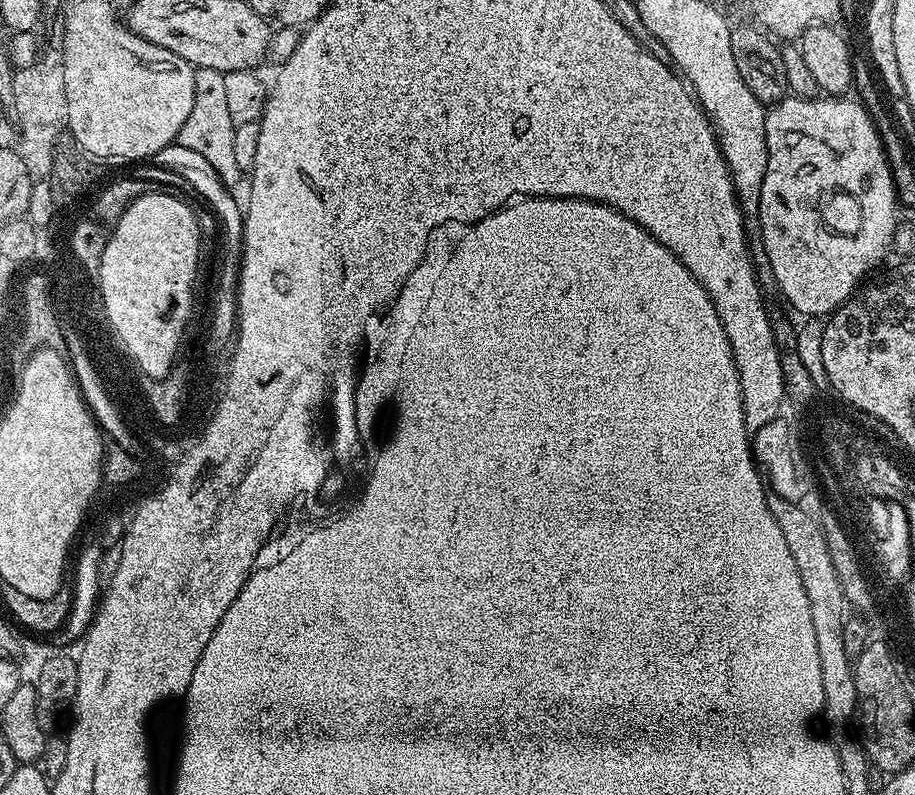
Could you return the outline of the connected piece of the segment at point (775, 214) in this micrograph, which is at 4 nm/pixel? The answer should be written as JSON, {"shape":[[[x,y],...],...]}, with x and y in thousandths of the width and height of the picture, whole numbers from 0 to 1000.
{"shape":[[[896,118],[891,125],[881,122],[858,119],[856,125],[845,130],[843,135],[835,142],[835,157],[837,158],[837,184],[839,185],[839,203],[837,204],[837,224],[833,229],[833,244],[831,245],[831,265],[828,268],[828,278],[831,277],[831,302],[835,306],[835,317],[839,321],[839,332],[844,336],[844,347],[848,351],[848,357],[852,361],[852,367],[875,392],[879,400],[904,400],[909,396],[914,389],[921,385],[927,377],[927,362],[931,362],[931,357],[936,357],[936,347],[940,347],[940,342],[944,342],[944,337],[953,337],[953,332],[961,332],[962,317],[966,317],[966,312],[970,312],[970,297],[975,297],[975,245],[979,243],[979,235],[975,228],[975,215],[970,208],[970,196],[966,192],[966,181],[962,177],[962,170],[957,162],[957,153],[949,146],[949,140],[944,137],[939,125],[927,122],[927,118]]]}

